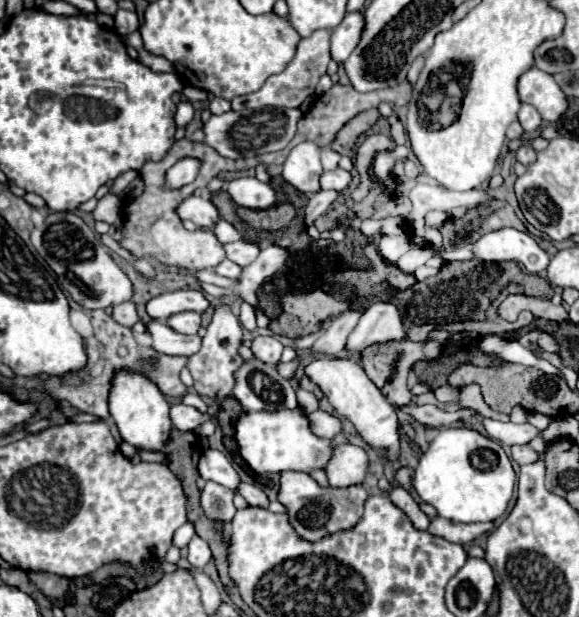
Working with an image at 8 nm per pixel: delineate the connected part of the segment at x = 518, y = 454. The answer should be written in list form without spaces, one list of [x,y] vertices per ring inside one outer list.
[[[513,446],[513,448],[511,448],[511,456],[513,456],[513,460],[517,460],[519,464],[533,464],[535,460],[541,458],[541,452],[533,450],[531,446]]]

